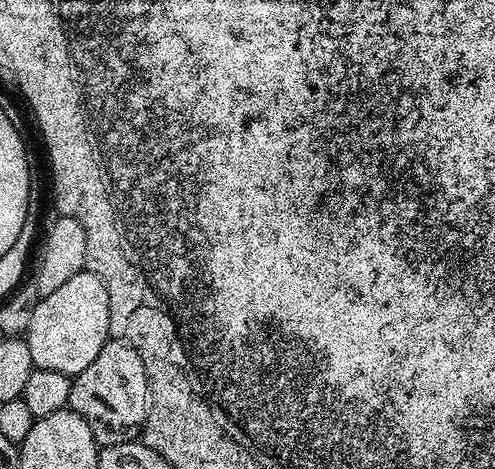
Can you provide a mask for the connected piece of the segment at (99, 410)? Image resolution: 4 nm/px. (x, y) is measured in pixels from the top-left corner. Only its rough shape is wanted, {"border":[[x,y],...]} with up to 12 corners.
{"border":[[108,339],[75,374],[69,405],[100,447],[136,440],[147,372]]}

